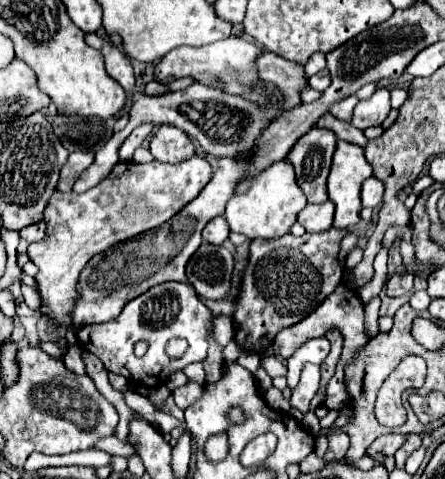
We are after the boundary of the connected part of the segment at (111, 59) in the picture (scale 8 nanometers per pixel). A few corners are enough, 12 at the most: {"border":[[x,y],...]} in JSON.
{"border":[[97,33],[85,41],[105,57],[107,73],[125,89],[133,91],[135,77],[129,57]]}

